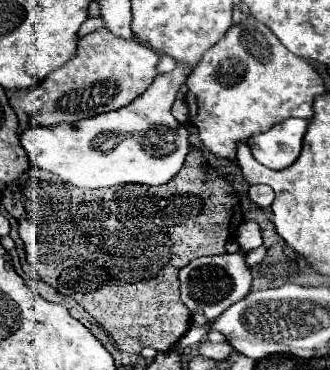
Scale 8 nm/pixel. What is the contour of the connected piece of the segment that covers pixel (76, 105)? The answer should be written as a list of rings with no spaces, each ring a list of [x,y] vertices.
[[[100,29],[82,37],[78,53],[60,69],[52,71],[42,83],[32,87],[24,95],[22,107],[28,115],[36,115],[38,125],[44,127],[72,121],[74,115],[84,115],[86,119],[98,113],[114,111],[132,103],[152,85],[158,75],[158,63],[160,55],[146,47],[140,39],[122,39],[108,29]]]

